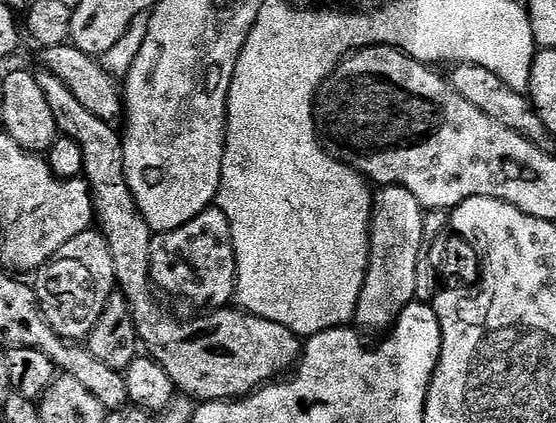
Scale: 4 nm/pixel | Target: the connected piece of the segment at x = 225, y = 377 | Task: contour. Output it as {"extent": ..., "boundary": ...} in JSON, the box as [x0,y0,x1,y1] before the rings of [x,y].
{"extent":[37,71,303,402],"boundary":[[[42,71],[37,74],[40,91],[44,91],[44,99],[48,99],[48,108],[52,110],[58,124],[59,134],[70,137],[80,143],[80,155],[84,157],[82,177],[90,187],[90,198],[94,204],[94,220],[97,232],[104,235],[108,243],[108,251],[112,251],[112,267],[117,288],[130,305],[131,319],[135,323],[139,342],[144,346],[145,352],[164,371],[168,371],[168,379],[172,379],[175,390],[195,402],[207,401],[233,401],[249,397],[256,389],[275,380],[279,375],[286,375],[297,366],[302,352],[303,342],[297,333],[280,323],[272,323],[268,319],[260,319],[251,313],[244,313],[237,307],[227,307],[203,312],[194,315],[191,321],[181,321],[173,317],[164,306],[158,302],[159,294],[150,279],[150,239],[151,231],[144,215],[136,207],[136,199],[128,187],[126,168],[124,167],[123,134],[114,130],[115,126],[92,115],[72,91],[56,75]]]}

